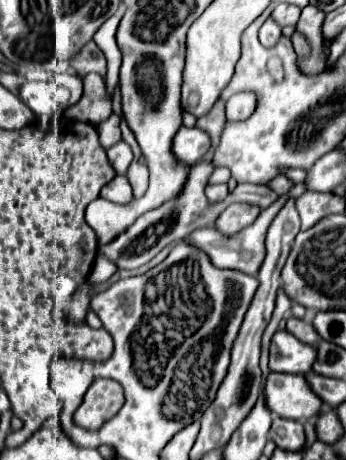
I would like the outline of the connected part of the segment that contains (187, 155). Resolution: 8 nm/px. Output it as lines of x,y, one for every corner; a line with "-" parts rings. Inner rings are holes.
180,127
172,139
172,155
186,165
196,163
210,147
210,137
198,127

